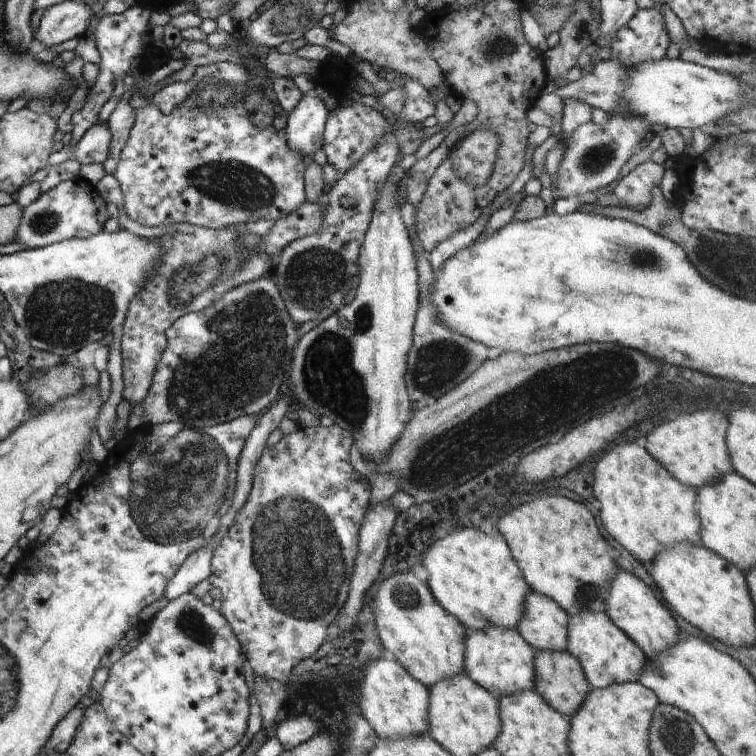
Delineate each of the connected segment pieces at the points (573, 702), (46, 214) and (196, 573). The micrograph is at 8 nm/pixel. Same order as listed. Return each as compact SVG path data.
M536 650L534 666L534 689L554 710L567 718L574 716L582 706L586 694L593 689L578 659L567 650Z
M79 177L57 184L52 190L41 193L38 200L34 200L30 206L22 209L16 242L27 249L33 249L71 238L90 238L102 232L106 220L105 200L95 186Z
M208 543L208 546L187 556L177 573L168 581L163 597L166 600L178 598L182 594L190 593L199 582L206 580L211 573L212 554L213 550Z

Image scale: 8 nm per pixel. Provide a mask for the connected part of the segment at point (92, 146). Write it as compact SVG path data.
M96 122L74 147L72 157L82 164L103 164L110 154L112 132L107 122Z

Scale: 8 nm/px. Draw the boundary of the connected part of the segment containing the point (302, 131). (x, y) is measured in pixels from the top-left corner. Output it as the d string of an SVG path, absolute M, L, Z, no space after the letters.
M303 93L298 106L287 117L286 144L307 156L323 148L323 132L329 110L315 93Z

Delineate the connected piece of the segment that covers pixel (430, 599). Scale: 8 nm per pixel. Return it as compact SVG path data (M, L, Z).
M398 572L390 578L386 578L376 592L373 606L376 628L380 640L384 645L387 655L398 661L398 664L418 682L424 686L434 686L436 682L444 678L452 678L465 674L464 650L466 650L467 630L464 624L443 610L436 602L432 591L427 584L424 584L412 572Z

